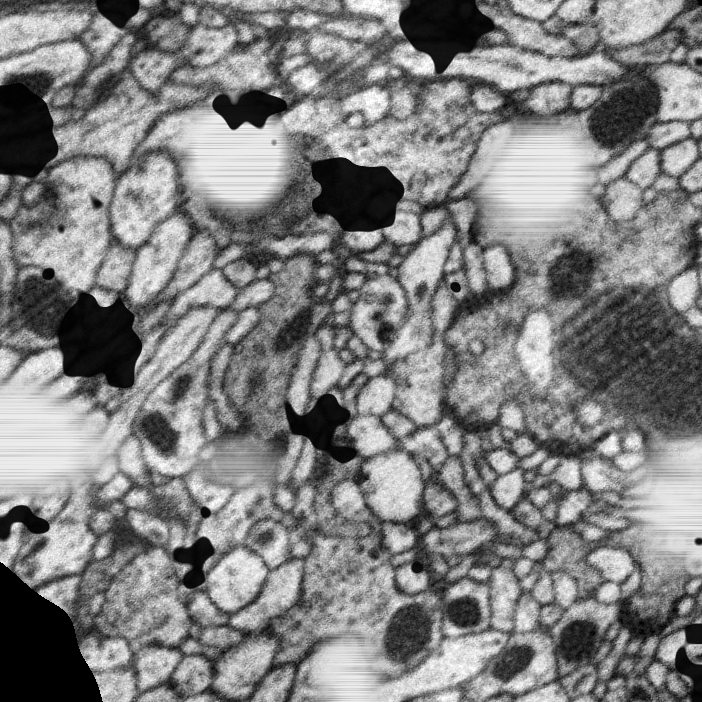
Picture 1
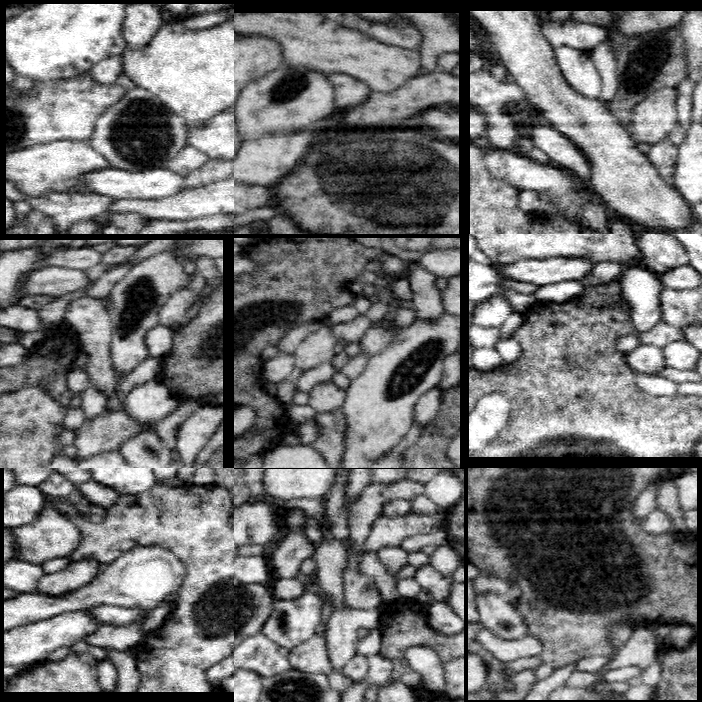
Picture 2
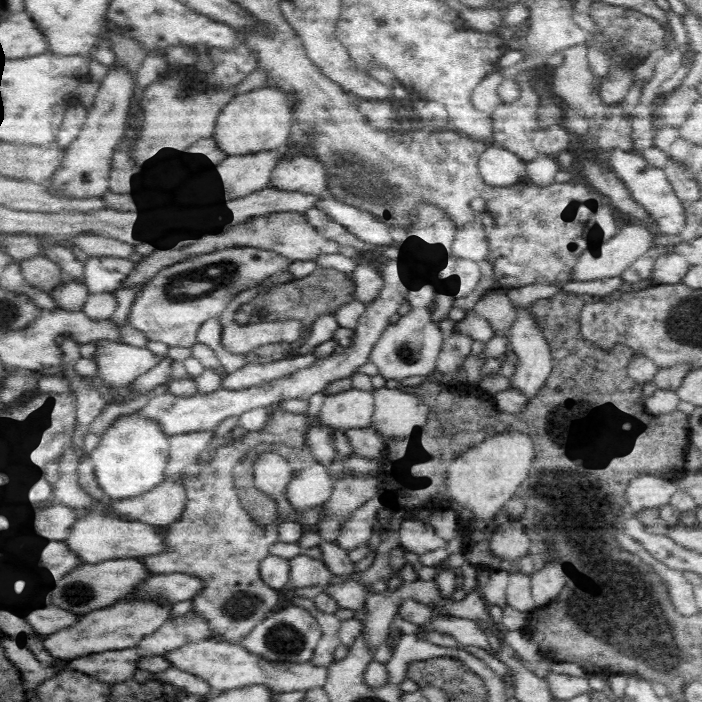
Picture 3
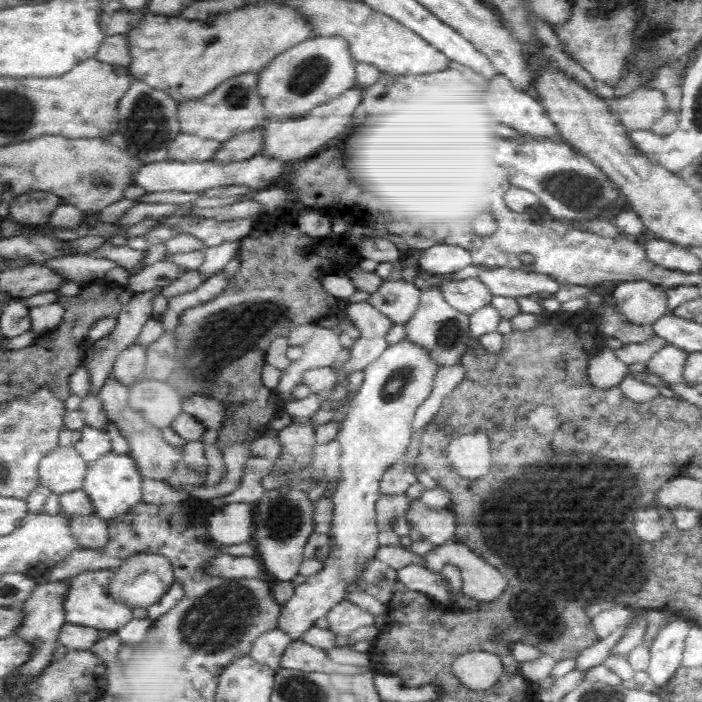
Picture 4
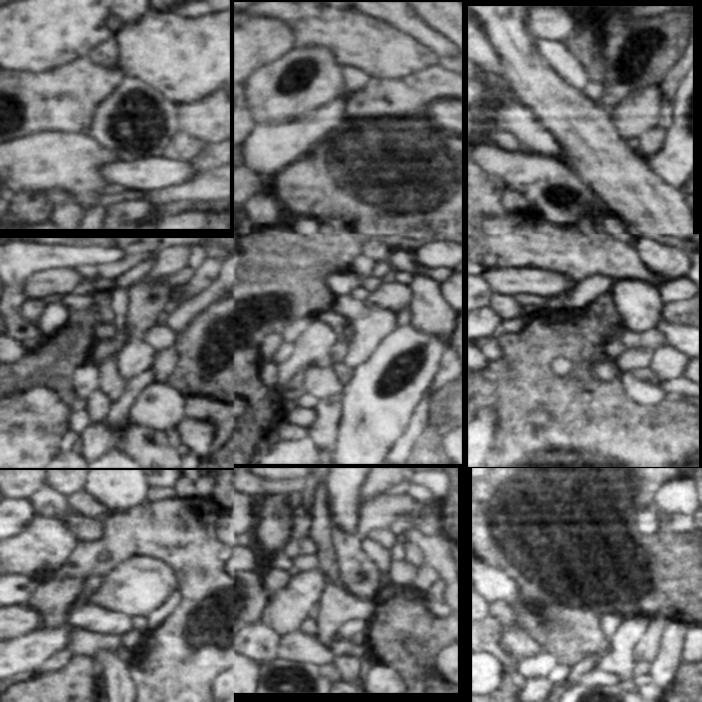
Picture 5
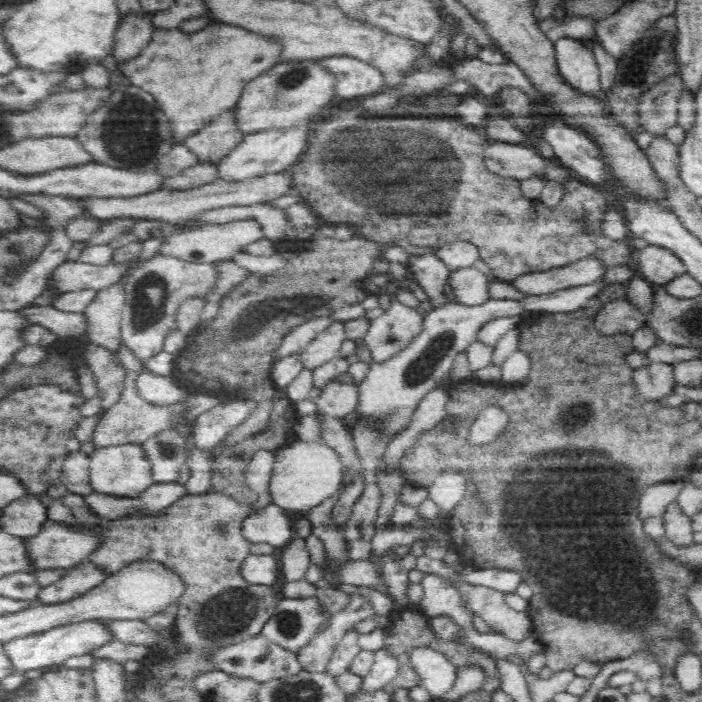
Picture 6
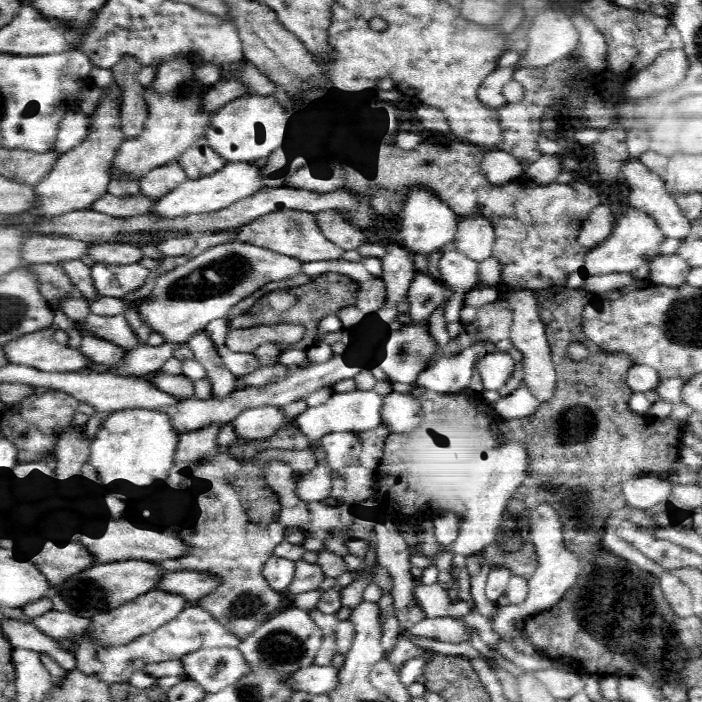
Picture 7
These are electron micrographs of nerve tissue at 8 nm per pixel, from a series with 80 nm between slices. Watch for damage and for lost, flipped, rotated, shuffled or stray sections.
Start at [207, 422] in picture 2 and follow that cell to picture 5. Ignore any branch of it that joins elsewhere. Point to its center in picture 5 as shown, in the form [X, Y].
[197, 434]

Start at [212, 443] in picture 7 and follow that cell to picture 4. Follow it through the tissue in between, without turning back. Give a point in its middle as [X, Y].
[156, 458]

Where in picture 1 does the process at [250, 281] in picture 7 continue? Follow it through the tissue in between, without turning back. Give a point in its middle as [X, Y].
[170, 429]

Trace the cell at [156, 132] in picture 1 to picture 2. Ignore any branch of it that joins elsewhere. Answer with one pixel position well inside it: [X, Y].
[350, 92]

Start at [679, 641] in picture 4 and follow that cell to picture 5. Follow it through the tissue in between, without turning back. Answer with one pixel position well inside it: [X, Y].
[664, 670]

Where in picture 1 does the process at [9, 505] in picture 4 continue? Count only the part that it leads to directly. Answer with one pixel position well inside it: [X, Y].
[193, 676]

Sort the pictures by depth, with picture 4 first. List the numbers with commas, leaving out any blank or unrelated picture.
4, 5, 2, 6, 1, 3, 7

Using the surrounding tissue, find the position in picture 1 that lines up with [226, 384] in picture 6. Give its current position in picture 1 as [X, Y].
[270, 452]

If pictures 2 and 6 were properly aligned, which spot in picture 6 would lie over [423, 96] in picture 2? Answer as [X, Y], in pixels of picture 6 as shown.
[432, 83]

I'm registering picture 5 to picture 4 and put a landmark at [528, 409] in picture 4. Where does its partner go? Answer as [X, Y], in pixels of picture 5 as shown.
[524, 407]

